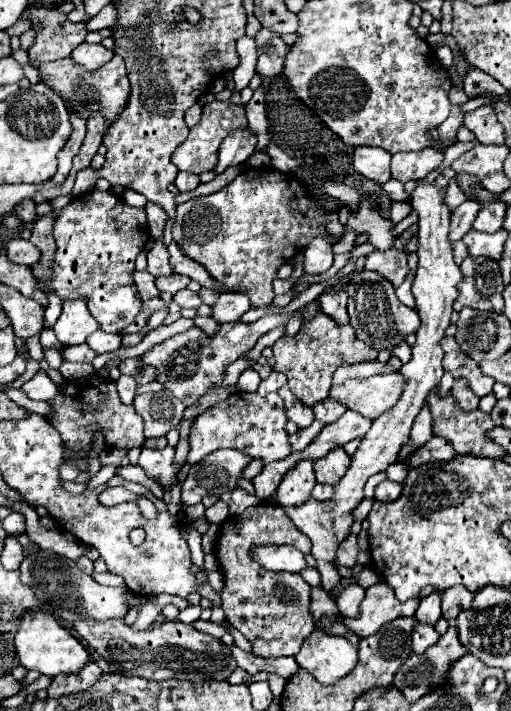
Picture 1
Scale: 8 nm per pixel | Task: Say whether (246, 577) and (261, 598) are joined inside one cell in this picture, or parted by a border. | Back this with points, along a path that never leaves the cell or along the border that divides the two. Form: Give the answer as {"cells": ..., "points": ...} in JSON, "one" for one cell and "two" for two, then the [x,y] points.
{"cells":"one","points":[[248,590]]}

